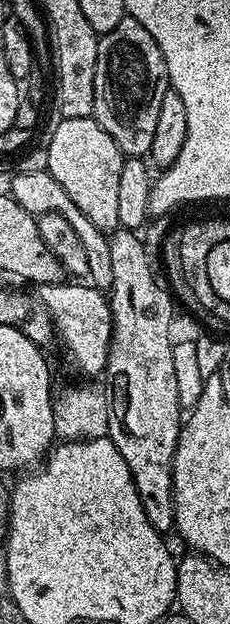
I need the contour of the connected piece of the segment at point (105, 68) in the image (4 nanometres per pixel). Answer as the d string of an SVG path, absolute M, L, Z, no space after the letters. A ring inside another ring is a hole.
M129 17L120 21L116 29L101 36L96 57L96 97L93 118L116 141L126 157L149 156L152 136L160 114L160 101L168 90L164 57L152 41L152 33Z

